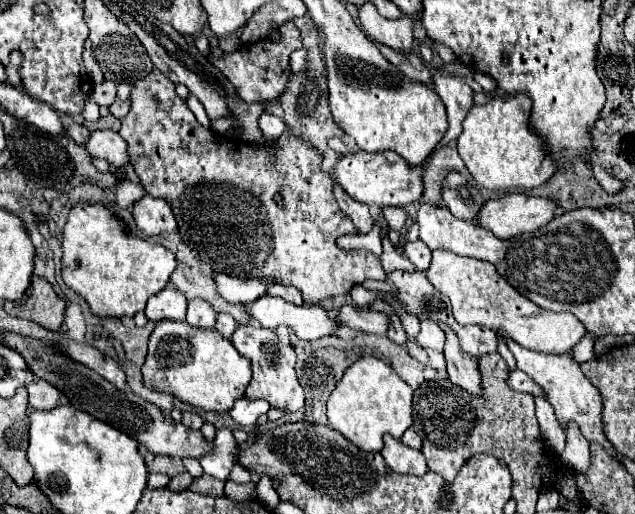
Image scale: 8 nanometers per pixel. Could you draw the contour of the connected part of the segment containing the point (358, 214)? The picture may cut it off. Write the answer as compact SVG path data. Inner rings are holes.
M334 184L334 196L338 200L338 206L342 208L342 212L346 216L352 218L352 222L356 224L356 228L360 230L360 234L366 234L372 228L372 216L370 216L370 208L364 202L352 200L340 184Z

